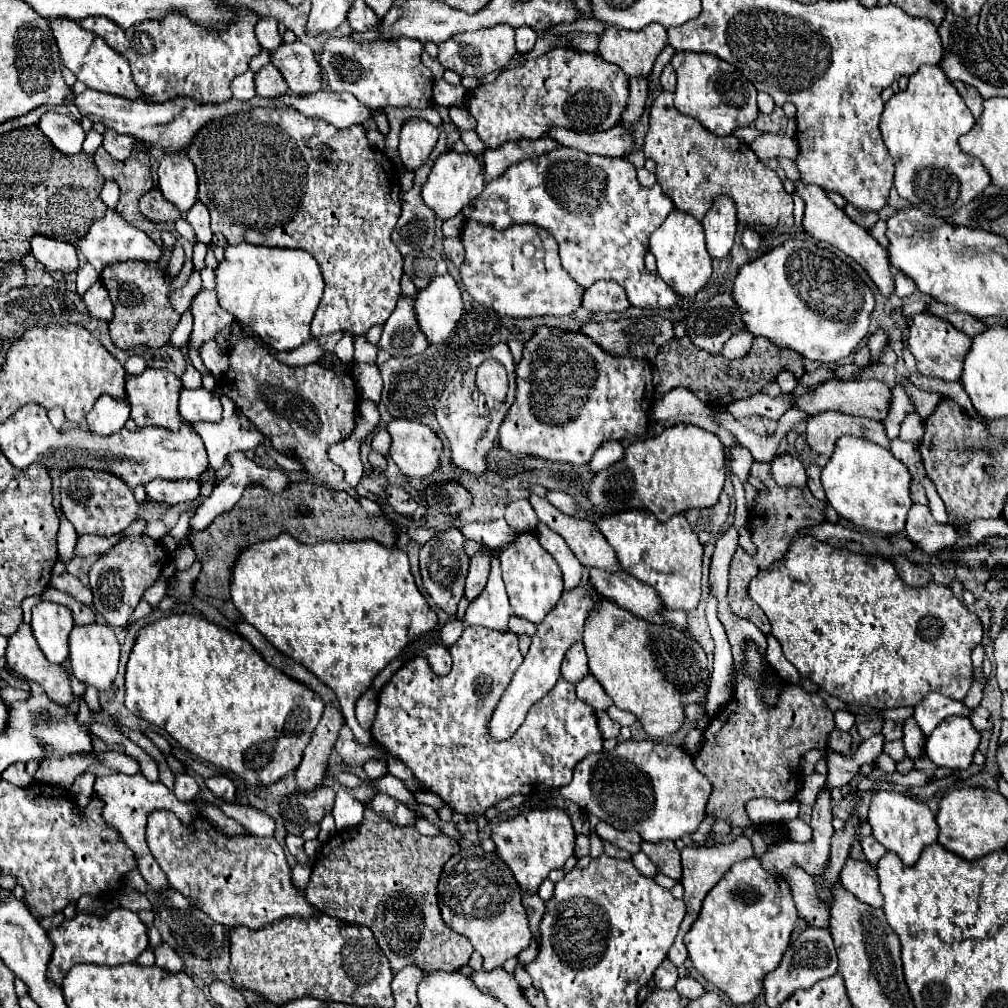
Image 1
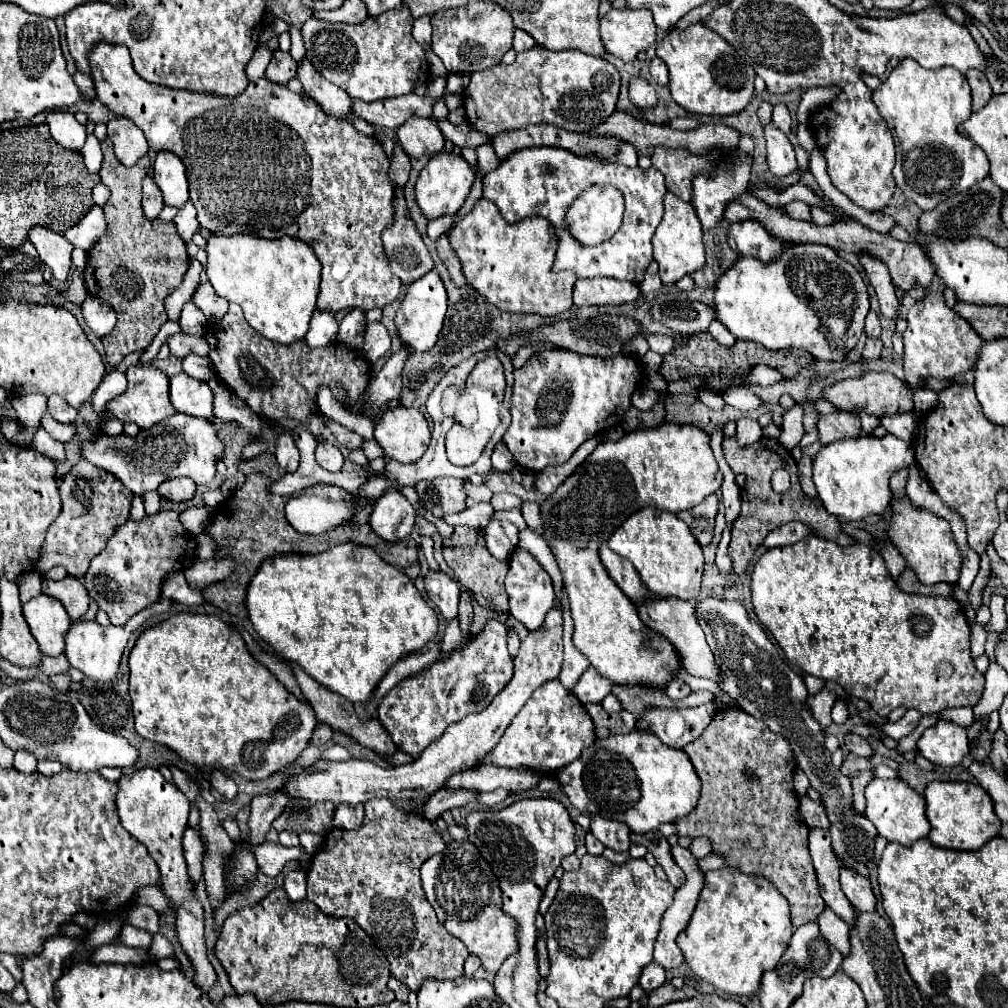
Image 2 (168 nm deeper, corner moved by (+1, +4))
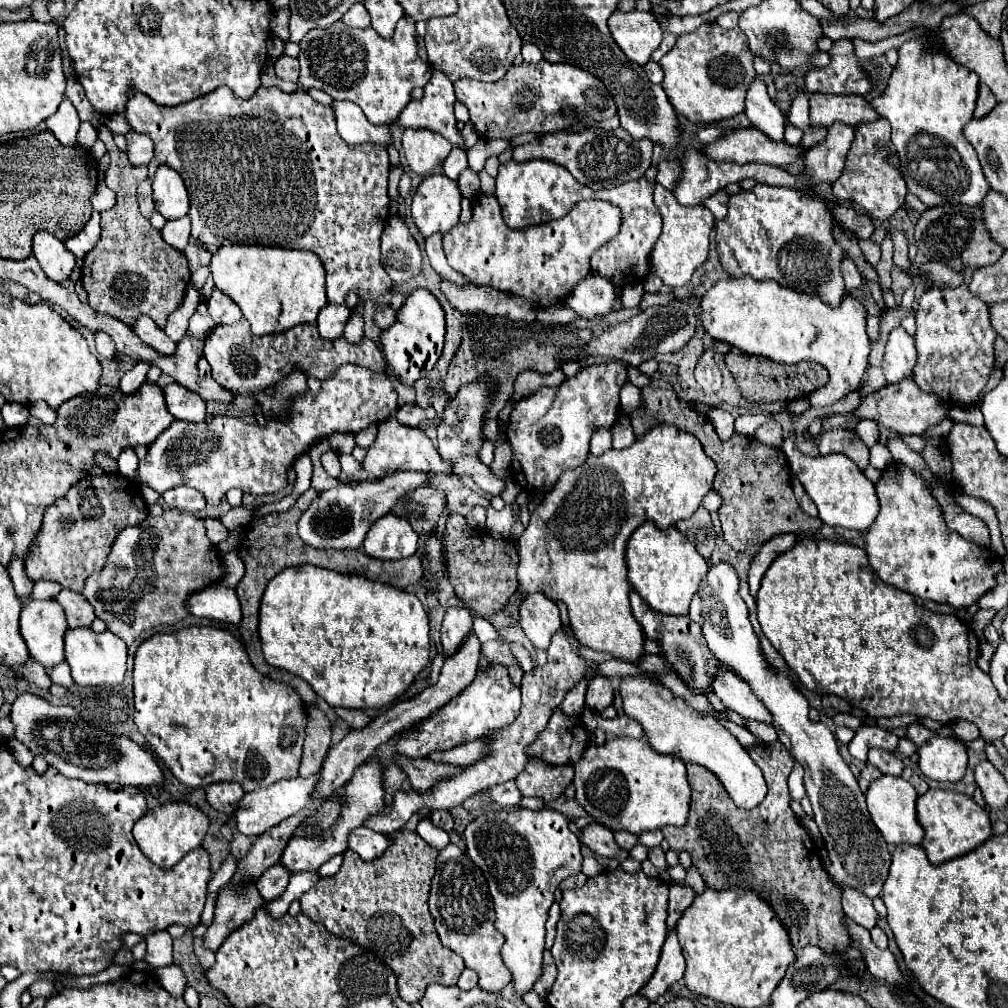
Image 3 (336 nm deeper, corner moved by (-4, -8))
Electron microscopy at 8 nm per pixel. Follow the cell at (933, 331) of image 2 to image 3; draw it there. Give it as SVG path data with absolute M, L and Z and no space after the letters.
M966 285L956 289L932 287L918 297L916 309L916 349L918 363L914 381L920 389L938 393L944 401L962 405L980 403L980 393L994 369L996 331L990 325L988 305Z

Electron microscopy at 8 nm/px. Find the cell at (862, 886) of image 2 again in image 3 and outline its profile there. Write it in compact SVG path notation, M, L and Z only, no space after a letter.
M846 887L842 891L842 907L844 907L846 917L852 919L854 923L862 925L864 929L872 929L876 925L878 913L872 907L872 899L864 897L860 891L856 891L852 887Z

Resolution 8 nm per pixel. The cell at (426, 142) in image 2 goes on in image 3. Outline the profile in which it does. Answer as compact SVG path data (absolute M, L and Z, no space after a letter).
M404 129L402 145L410 169L418 175L432 173L452 149L448 139L438 133L428 133L426 129Z

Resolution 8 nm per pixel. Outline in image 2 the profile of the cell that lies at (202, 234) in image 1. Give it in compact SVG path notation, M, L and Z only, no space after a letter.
M189 201L179 213L177 213L177 217L173 219L175 221L175 225L177 225L177 231L179 231L179 235L183 237L183 241L185 243L189 243L191 241L191 237L199 231L199 221L197 221L197 209L193 207L193 203Z

